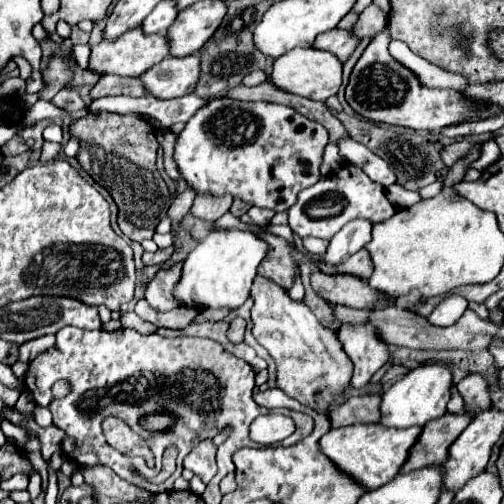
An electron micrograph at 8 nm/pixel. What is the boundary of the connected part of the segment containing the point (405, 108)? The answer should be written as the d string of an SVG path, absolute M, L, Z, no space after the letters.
M389 24L369 42L365 52L361 54L359 62L355 64L345 98L349 106L375 122L385 122L385 124L395 124L395 126L405 126L413 130L429 130L429 132L439 132L441 128L453 126L453 124L463 124L463 122L477 122L485 118L493 118L503 114L501 106L495 104L479 104L471 102L457 90L441 90L441 88L425 88L419 78L399 64L387 50L391 38L389 38Z

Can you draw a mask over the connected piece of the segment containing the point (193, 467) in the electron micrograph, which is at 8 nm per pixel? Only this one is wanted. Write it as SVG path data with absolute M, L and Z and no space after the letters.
M211 440L199 442L193 452L185 458L185 468L191 470L195 476L199 476L205 484L217 474L217 464L215 464L215 452L217 446Z

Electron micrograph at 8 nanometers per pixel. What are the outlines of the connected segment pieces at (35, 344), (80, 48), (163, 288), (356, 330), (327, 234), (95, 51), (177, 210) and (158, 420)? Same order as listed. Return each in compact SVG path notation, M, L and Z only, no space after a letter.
M43 336L43 338L33 338L25 344L19 346L19 362L31 362L37 354L41 354L45 348L51 348L55 344L55 336Z
M77 44L73 45L71 52L74 54L76 63L85 71L89 70L89 56L90 47L89 45Z
M183 260L173 262L171 266L161 268L155 278L145 288L145 300L159 312L167 312L173 308L179 308L181 302L173 296L173 290L177 286L177 280L181 278L181 266Z
M341 326L337 330L339 340L343 342L343 348L347 356L353 362L353 388L363 388L369 384L371 376L383 368L389 360L387 344L379 340L373 332L373 326Z
M345 164L337 174L319 180L317 184L313 184L313 188L305 188L305 192L301 192L297 204L289 208L289 226L301 238L317 236L331 240L349 220L369 218L371 222L383 222L393 214L395 208L385 198L385 188L369 180L363 168L357 168L355 164Z
M141 26L123 32L117 40L101 40L91 48L91 68L101 74L117 74L117 76L141 76L151 66L159 64L169 56L169 40L165 34L145 34Z
M185 188L177 198L175 198L175 202L171 204L171 210L169 210L169 218L171 218L171 222L173 222L173 234L175 234L175 228L177 228L177 224L183 220L183 216L189 212L189 208L191 208L191 204L193 204L193 198L195 198L195 192L193 192L193 188Z
M155 414L155 416L149 416L149 418L143 418L143 426L145 426L149 432L165 430L171 422L173 422L173 416L169 416L169 414Z

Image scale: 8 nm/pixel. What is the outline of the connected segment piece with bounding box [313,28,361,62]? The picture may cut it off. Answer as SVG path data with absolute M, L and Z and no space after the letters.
M333 28L333 30L317 36L317 40L315 40L313 46L319 48L319 50L329 50L329 52L333 52L339 60L345 62L345 60L353 54L353 50L357 48L359 42L361 42L361 38L357 38L357 36L353 34L353 30Z

